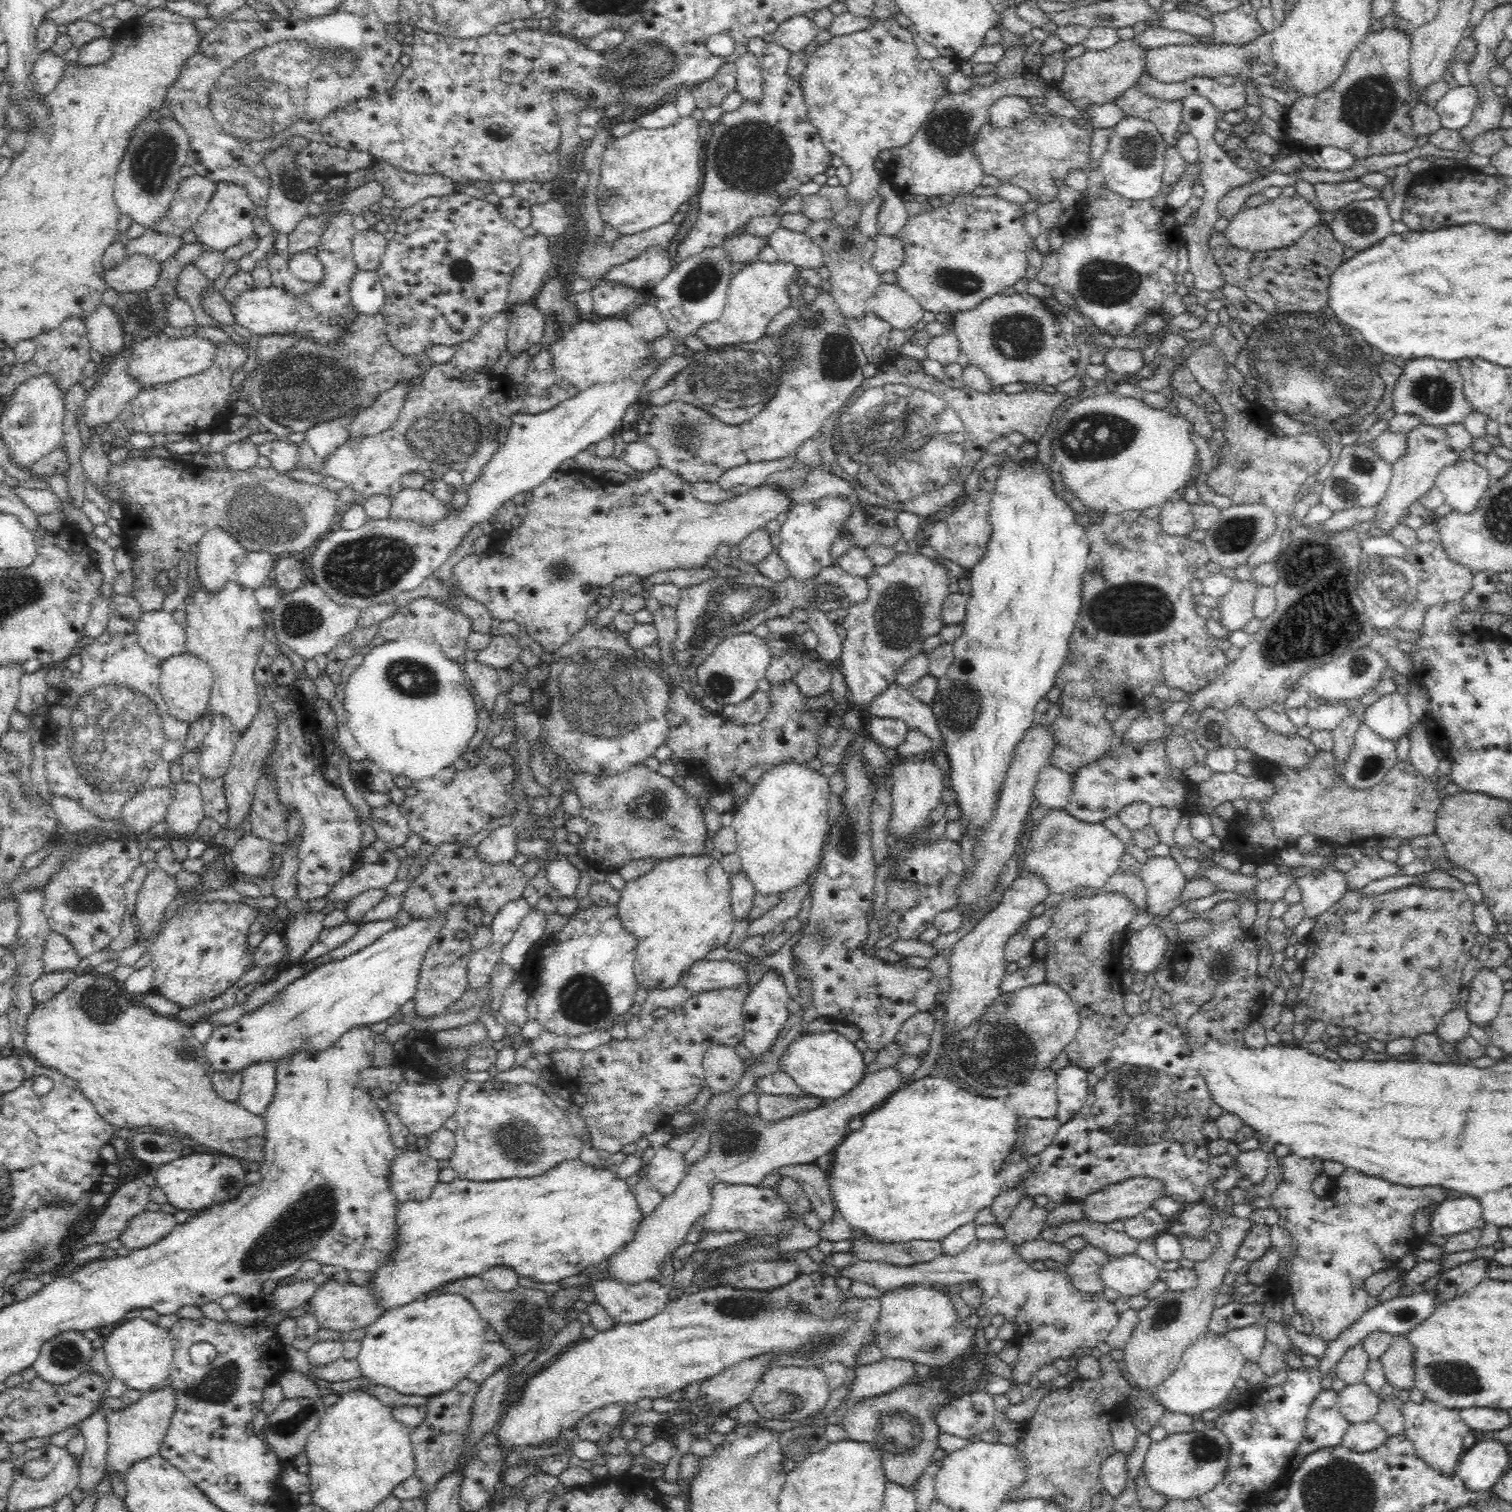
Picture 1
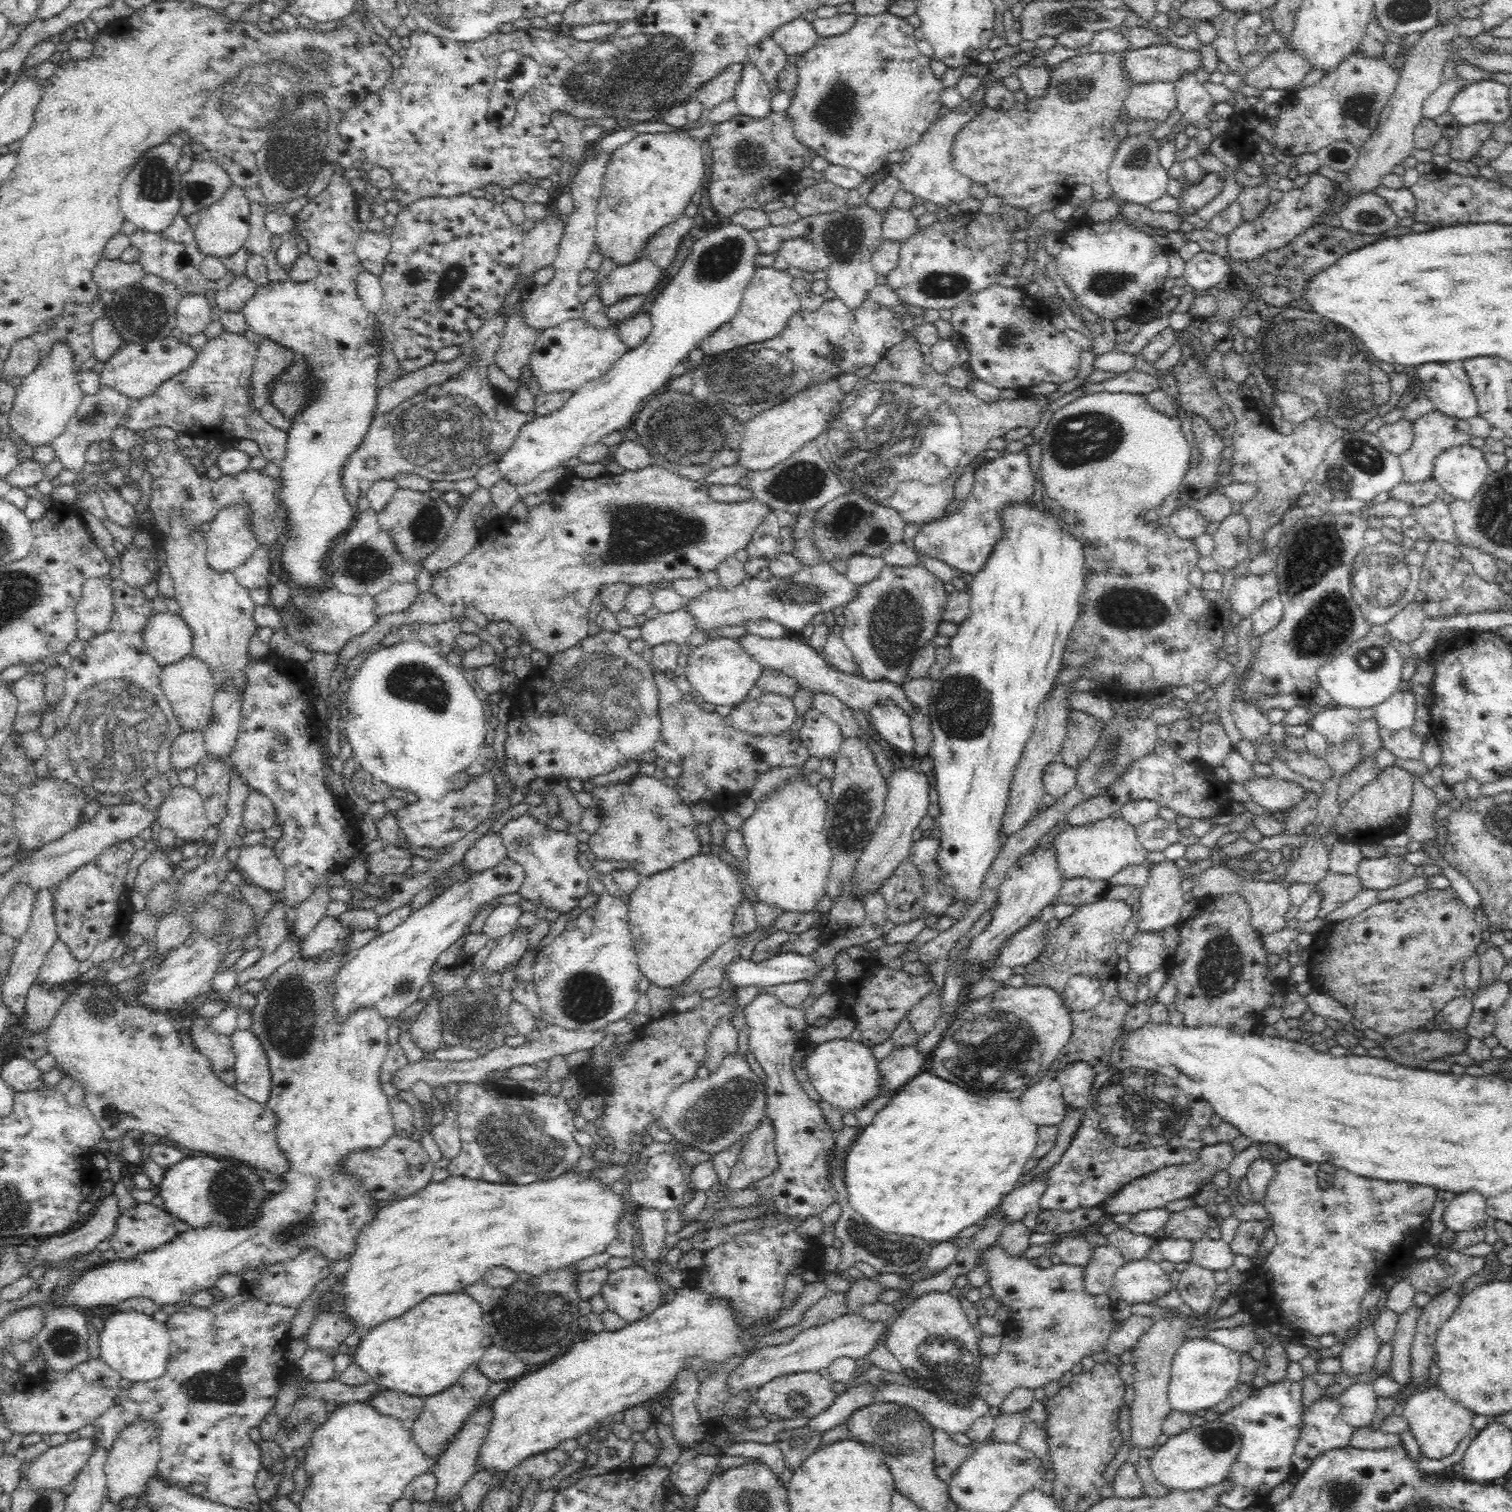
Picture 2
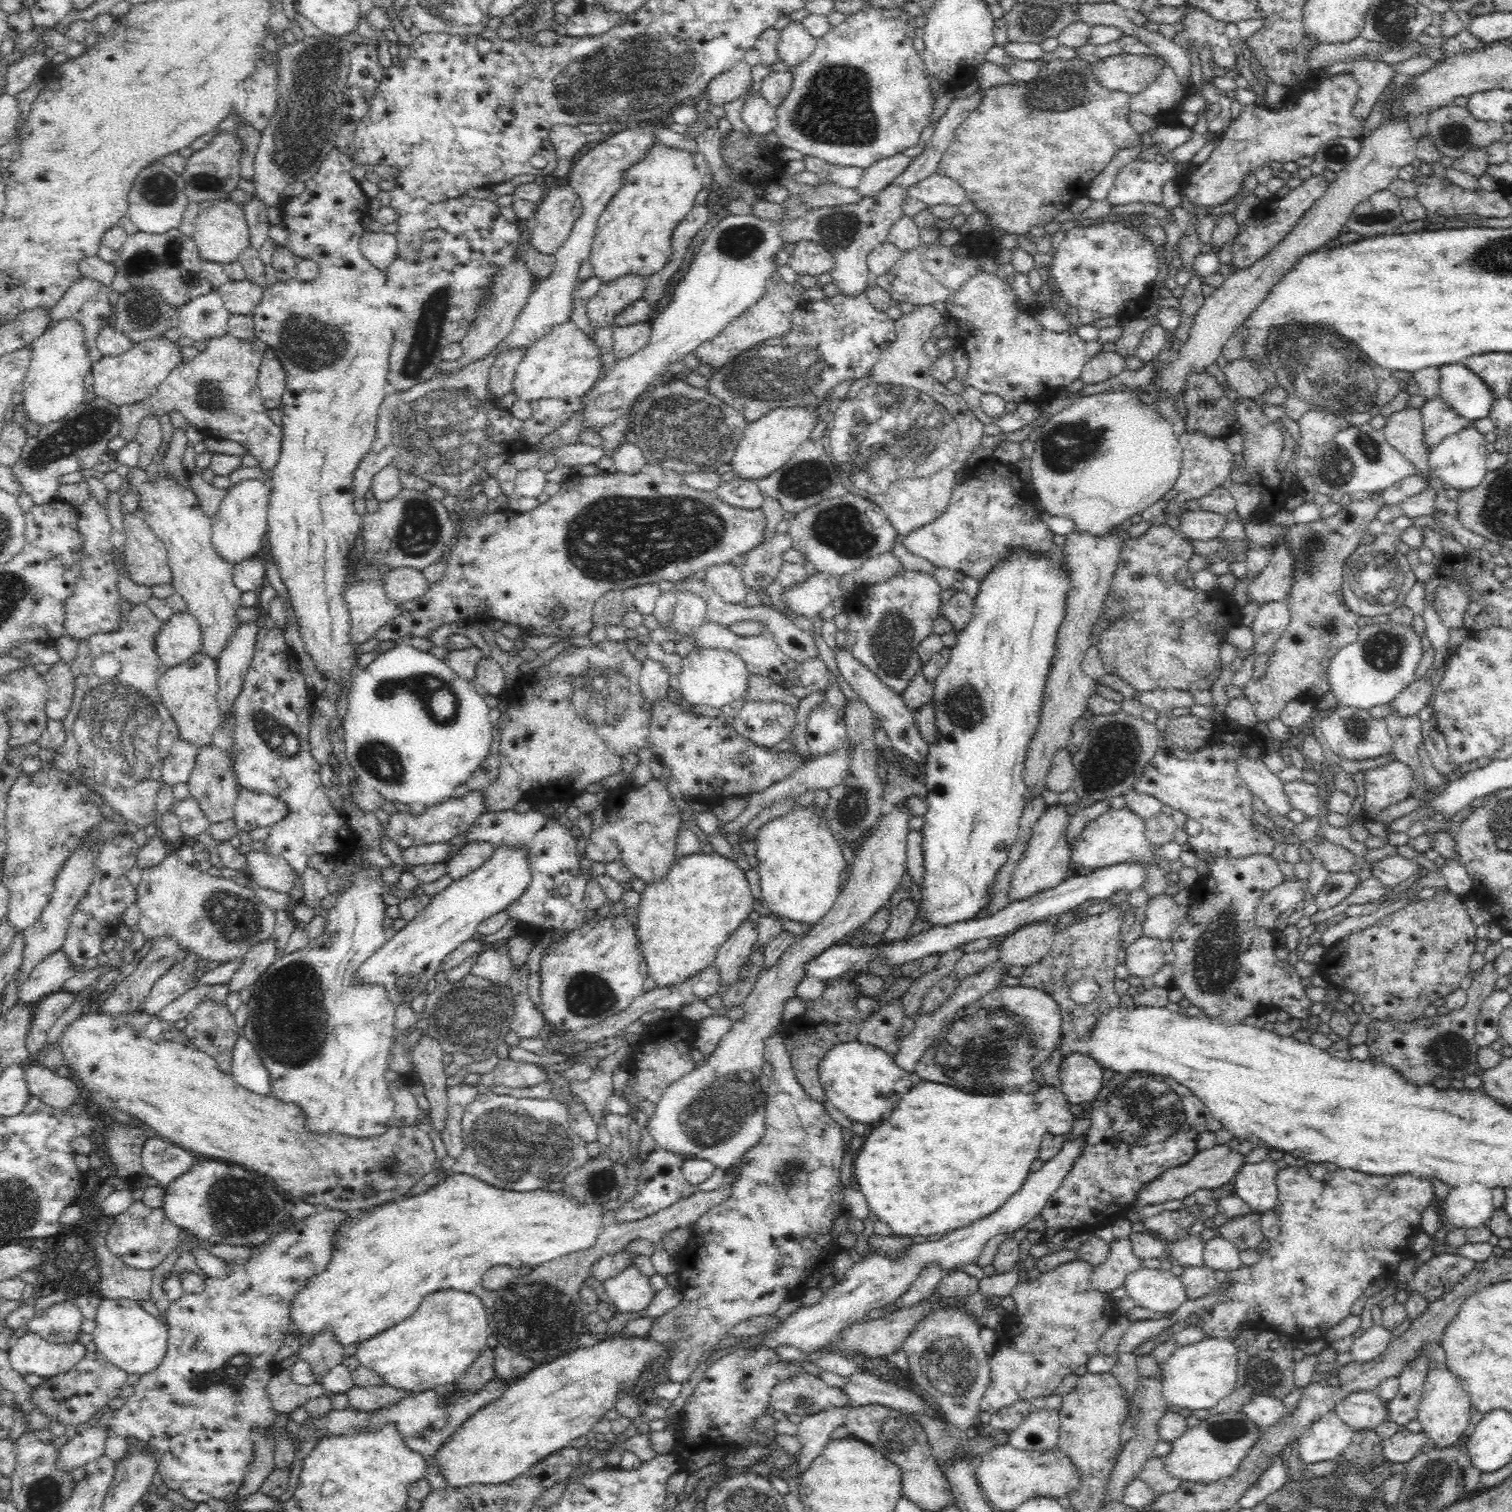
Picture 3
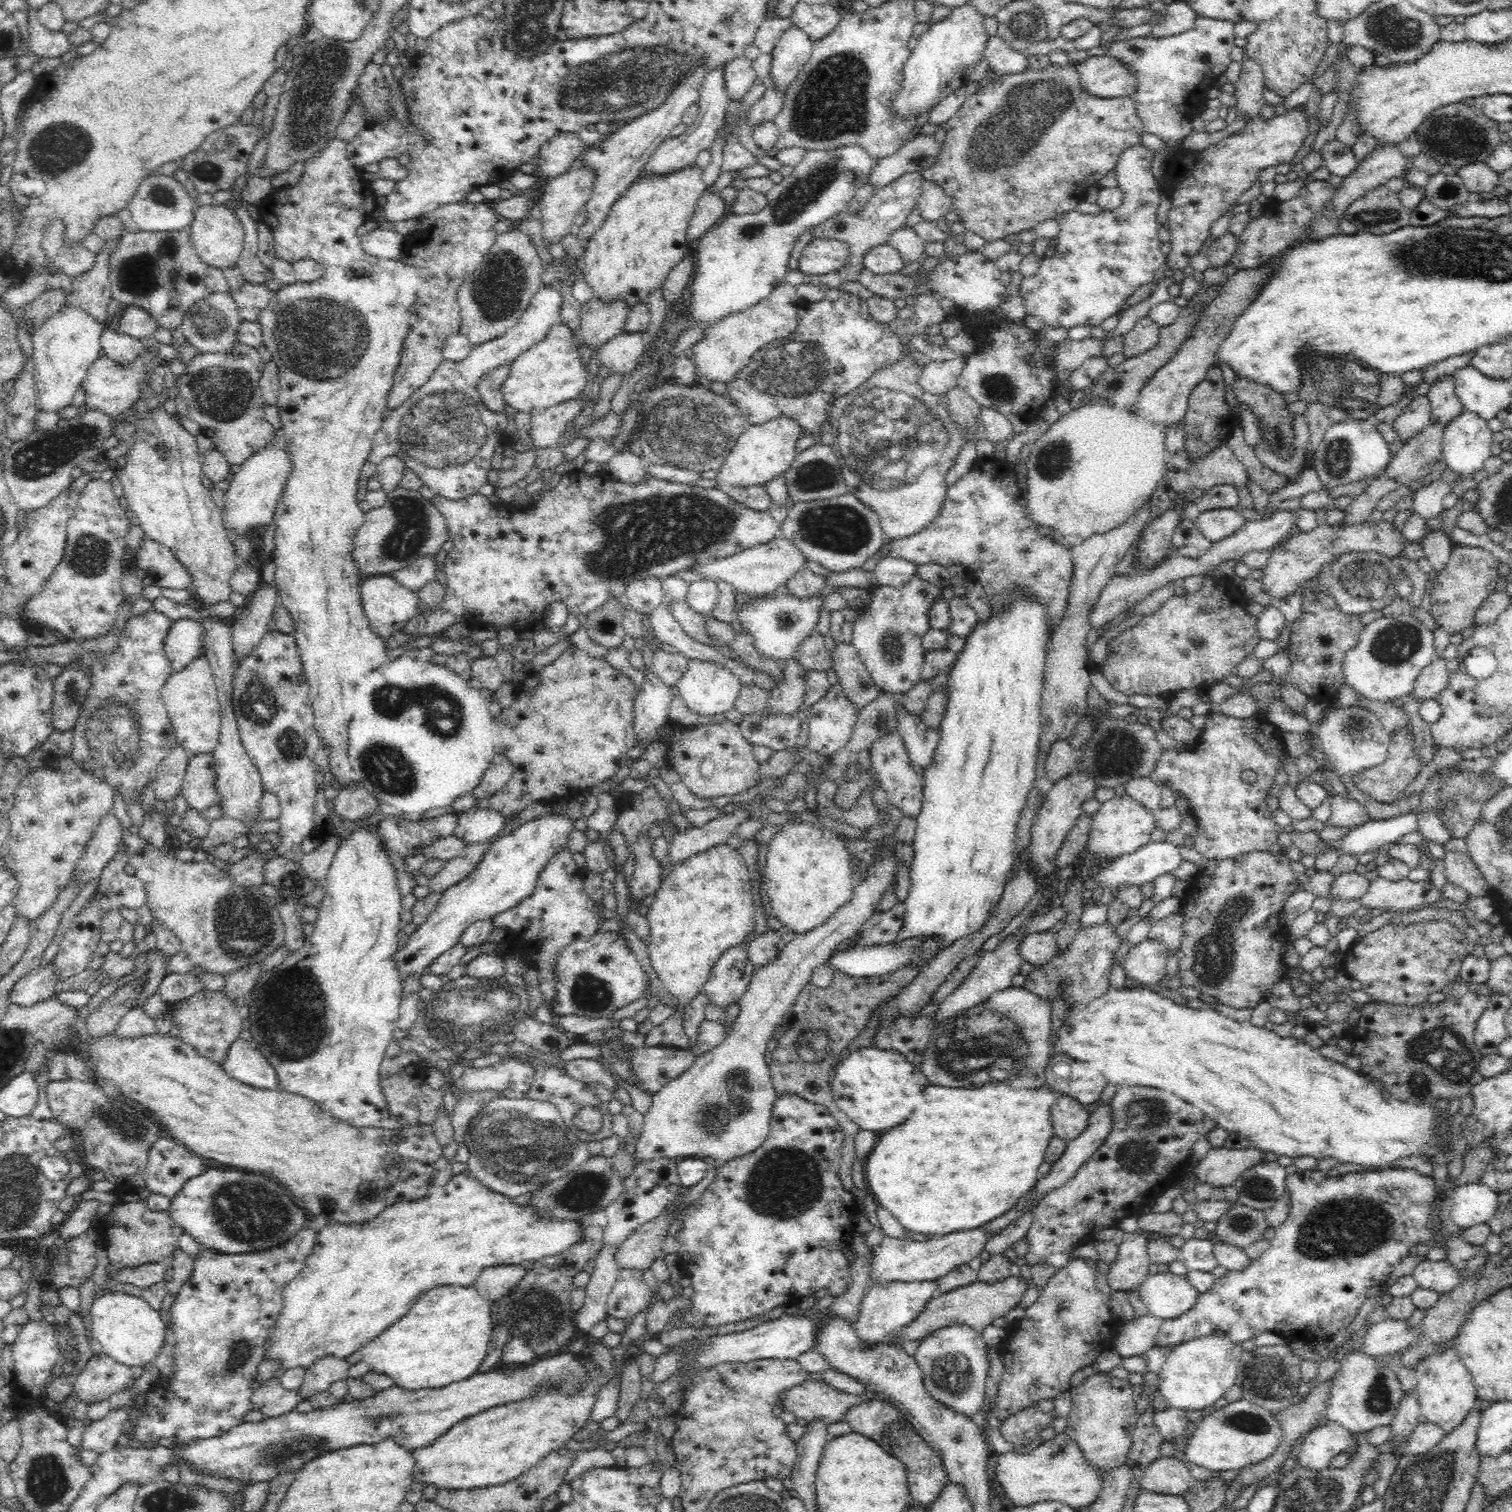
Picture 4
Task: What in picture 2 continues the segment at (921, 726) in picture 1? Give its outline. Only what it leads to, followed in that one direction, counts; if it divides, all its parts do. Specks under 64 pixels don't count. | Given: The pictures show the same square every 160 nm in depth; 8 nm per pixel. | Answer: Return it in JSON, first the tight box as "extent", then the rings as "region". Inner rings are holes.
{"extent":[736,634,917,718],"region":[[[750,634],[736,638],[736,640],[739,640],[741,646],[748,652],[748,655],[753,660],[756,660],[764,671],[778,670],[792,678],[796,686],[802,686],[814,694],[820,694],[820,692],[833,694],[844,702],[846,706],[849,706],[850,709],[870,712],[874,704],[880,704],[884,700],[891,700],[911,718],[917,712],[915,706],[906,697],[902,684],[896,684],[888,679],[867,681],[860,676],[849,675],[835,670],[826,663],[820,652],[814,651],[805,640],[801,639],[798,641],[784,637],[775,639],[762,638]]]}

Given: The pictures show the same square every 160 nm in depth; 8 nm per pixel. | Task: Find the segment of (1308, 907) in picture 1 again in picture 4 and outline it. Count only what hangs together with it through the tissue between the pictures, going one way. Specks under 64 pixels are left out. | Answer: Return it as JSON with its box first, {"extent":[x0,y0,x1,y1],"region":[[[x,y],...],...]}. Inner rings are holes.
{"extent":[1359,877,1442,912],"region":[[[1382,877],[1370,881],[1368,890],[1359,898],[1362,908],[1380,908],[1383,912],[1408,910],[1416,906],[1432,904],[1442,897],[1440,888],[1428,881],[1410,881],[1408,878],[1392,882]]]}

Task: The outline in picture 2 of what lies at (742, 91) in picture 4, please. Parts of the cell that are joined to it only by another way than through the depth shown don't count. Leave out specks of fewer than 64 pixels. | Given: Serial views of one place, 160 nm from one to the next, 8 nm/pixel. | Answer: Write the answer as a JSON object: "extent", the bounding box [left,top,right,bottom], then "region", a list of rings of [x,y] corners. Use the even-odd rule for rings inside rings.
{"extent":[694,63,743,109],"region":[[[734,63],[720,74],[717,74],[712,80],[703,84],[694,95],[694,99],[704,109],[714,109],[722,102],[734,99],[735,88],[743,71],[743,63]]]}

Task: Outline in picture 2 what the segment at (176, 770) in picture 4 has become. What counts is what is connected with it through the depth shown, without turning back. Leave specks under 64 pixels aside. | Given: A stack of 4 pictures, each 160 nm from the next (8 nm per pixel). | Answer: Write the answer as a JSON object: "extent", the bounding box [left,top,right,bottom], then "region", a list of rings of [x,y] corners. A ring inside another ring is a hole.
{"extent":[171,729,206,772],"region":[[[200,729],[184,731],[181,736],[176,737],[171,746],[171,767],[180,772],[196,766],[206,755],[203,738],[203,732]]]}

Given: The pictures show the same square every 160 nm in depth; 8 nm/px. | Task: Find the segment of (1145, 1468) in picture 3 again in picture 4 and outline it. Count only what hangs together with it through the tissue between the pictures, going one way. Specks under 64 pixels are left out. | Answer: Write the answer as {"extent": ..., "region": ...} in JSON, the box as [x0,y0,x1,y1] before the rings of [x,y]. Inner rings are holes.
{"extent":[1139,1456,1195,1496],"region":[[[1172,1456],[1160,1457],[1151,1462],[1139,1484],[1146,1491],[1178,1496],[1188,1491],[1195,1481],[1188,1467]]]}

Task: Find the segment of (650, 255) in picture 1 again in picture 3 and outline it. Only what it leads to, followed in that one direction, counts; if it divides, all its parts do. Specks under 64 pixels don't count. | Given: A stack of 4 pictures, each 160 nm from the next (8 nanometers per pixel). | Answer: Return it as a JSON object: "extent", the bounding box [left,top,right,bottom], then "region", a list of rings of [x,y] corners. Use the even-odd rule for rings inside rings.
{"extent":[586,273,648,326],"region":[[[634,273],[604,283],[596,296],[586,302],[587,317],[591,326],[614,326],[614,317],[619,312],[635,300],[642,299],[647,283],[648,278]]]}

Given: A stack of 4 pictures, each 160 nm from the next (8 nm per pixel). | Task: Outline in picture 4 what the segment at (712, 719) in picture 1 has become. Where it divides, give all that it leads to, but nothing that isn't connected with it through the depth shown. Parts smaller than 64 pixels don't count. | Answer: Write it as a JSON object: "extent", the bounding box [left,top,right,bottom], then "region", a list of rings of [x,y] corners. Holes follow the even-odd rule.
{"extent":[661,719,760,798],"region":[[[725,719],[720,724],[706,724],[694,728],[684,728],[676,725],[669,726],[668,722],[661,727],[670,731],[668,764],[681,776],[682,782],[689,788],[692,794],[698,798],[716,798],[719,796],[732,796],[740,794],[744,790],[750,790],[758,782],[758,768],[760,763],[752,755],[752,745],[744,739],[739,724]]]}

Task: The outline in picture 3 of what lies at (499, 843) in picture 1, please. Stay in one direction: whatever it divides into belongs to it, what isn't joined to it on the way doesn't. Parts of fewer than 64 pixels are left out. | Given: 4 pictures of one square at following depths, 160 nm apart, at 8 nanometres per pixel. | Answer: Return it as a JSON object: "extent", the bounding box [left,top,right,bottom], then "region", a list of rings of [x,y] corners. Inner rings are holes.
{"extent":[447,841,495,880],"region":[[[480,841],[468,842],[462,850],[458,851],[448,862],[447,872],[452,880],[463,878],[470,872],[478,870],[494,854],[495,846]]]}

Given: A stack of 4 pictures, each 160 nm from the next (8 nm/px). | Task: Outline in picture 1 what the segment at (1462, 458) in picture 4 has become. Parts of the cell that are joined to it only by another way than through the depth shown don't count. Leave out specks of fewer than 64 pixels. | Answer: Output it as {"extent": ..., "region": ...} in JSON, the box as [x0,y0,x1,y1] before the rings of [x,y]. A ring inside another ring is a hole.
{"extent":[1435,460,1489,514],"region":[[[1457,460],[1441,470],[1436,476],[1435,486],[1442,491],[1446,504],[1450,504],[1456,512],[1466,514],[1478,506],[1489,482],[1487,469],[1473,460]]]}

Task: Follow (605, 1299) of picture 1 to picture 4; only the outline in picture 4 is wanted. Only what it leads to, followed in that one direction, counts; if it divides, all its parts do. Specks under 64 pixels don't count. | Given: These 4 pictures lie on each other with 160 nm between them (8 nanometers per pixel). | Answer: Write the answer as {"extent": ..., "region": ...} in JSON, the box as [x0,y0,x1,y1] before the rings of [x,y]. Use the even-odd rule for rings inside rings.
{"extent":[607,1268,651,1321],"region":[[[623,1268],[610,1291],[607,1315],[621,1321],[632,1319],[651,1300],[651,1290],[642,1277],[643,1271]]]}

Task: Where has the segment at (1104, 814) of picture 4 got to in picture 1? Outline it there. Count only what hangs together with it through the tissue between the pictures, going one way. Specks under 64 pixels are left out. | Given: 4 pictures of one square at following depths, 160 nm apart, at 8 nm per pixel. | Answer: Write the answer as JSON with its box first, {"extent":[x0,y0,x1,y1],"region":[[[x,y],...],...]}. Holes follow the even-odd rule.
{"extent":[1021,809,1127,895],"region":[[[1051,809],[1040,823],[1033,827],[1030,832],[1030,845],[1026,849],[1027,853],[1021,868],[1026,868],[1030,873],[1038,875],[1051,895],[1074,892],[1080,888],[1102,888],[1105,882],[1120,869],[1120,859],[1127,848],[1102,823],[1085,823],[1072,817],[1065,809]]]}

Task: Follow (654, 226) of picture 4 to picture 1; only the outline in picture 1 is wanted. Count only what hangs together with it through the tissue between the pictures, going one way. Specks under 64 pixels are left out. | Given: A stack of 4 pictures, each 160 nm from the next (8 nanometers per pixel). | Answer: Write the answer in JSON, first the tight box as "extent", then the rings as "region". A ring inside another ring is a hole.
{"extent":[597,116,703,236],"region":[[[686,116],[680,117],[676,124],[659,130],[641,129],[627,136],[615,139],[607,144],[602,156],[600,186],[597,189],[597,208],[601,220],[619,233],[630,236],[644,232],[649,228],[668,222],[678,212],[678,206],[684,204],[698,190],[698,182],[703,172],[700,169],[699,122]]]}

